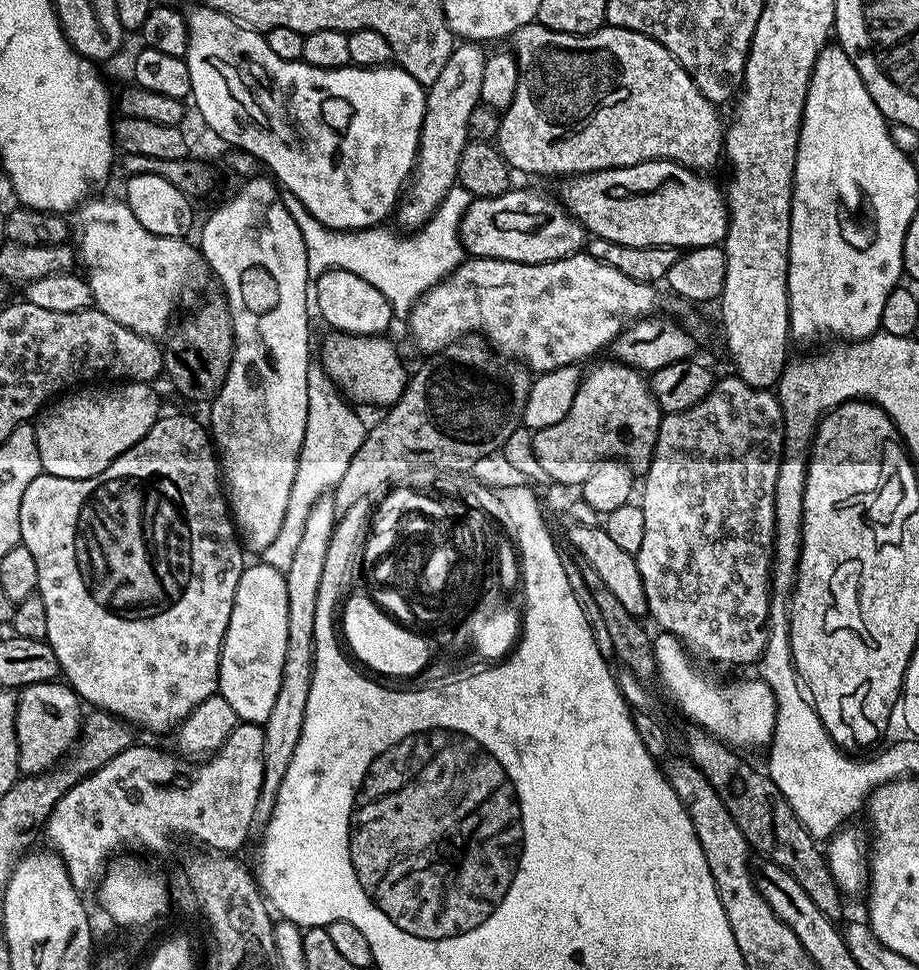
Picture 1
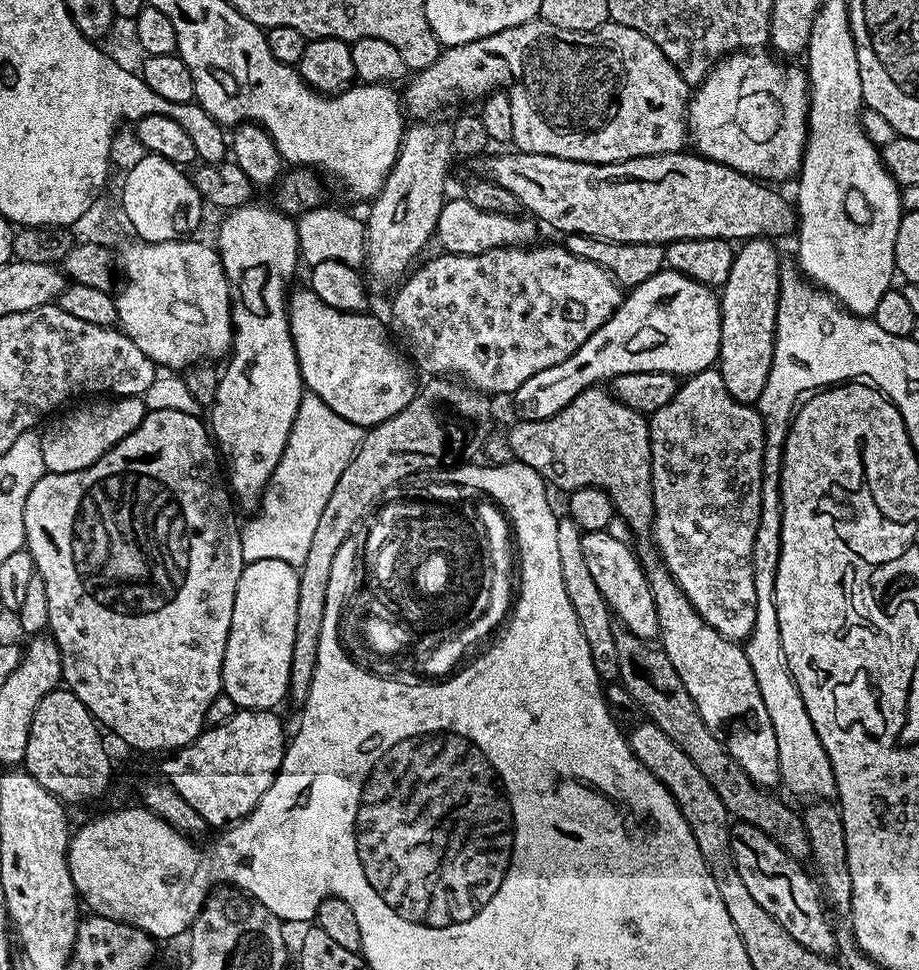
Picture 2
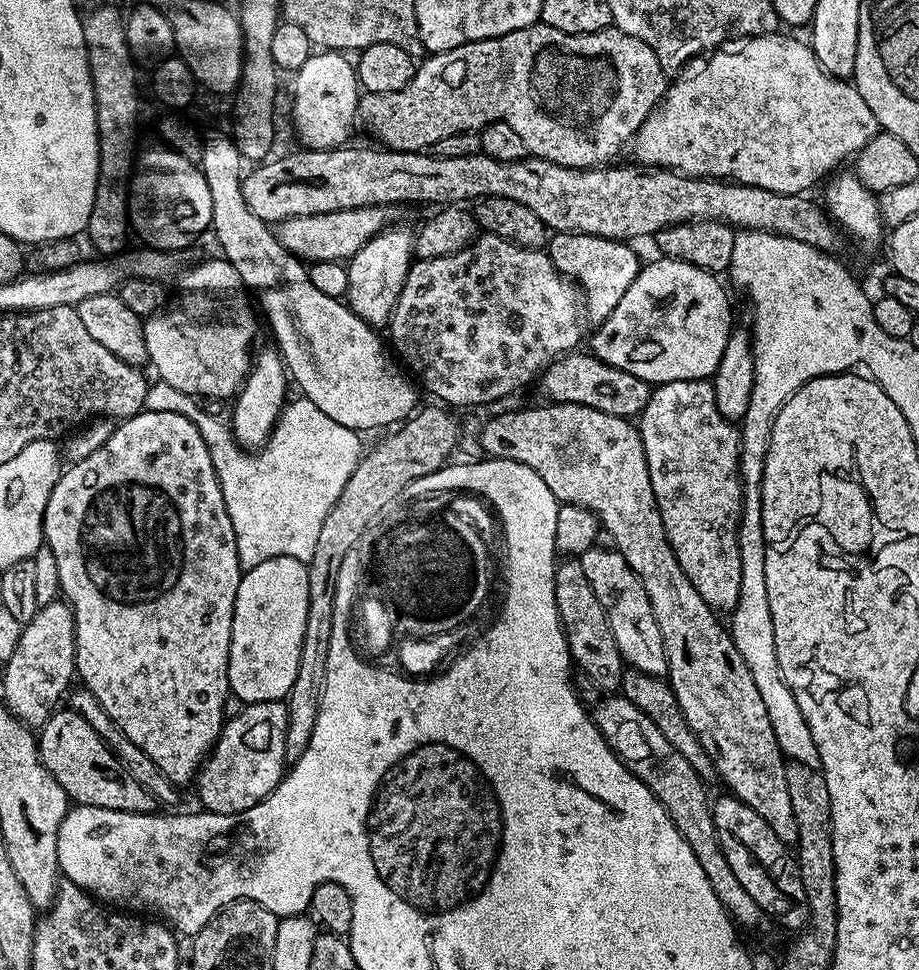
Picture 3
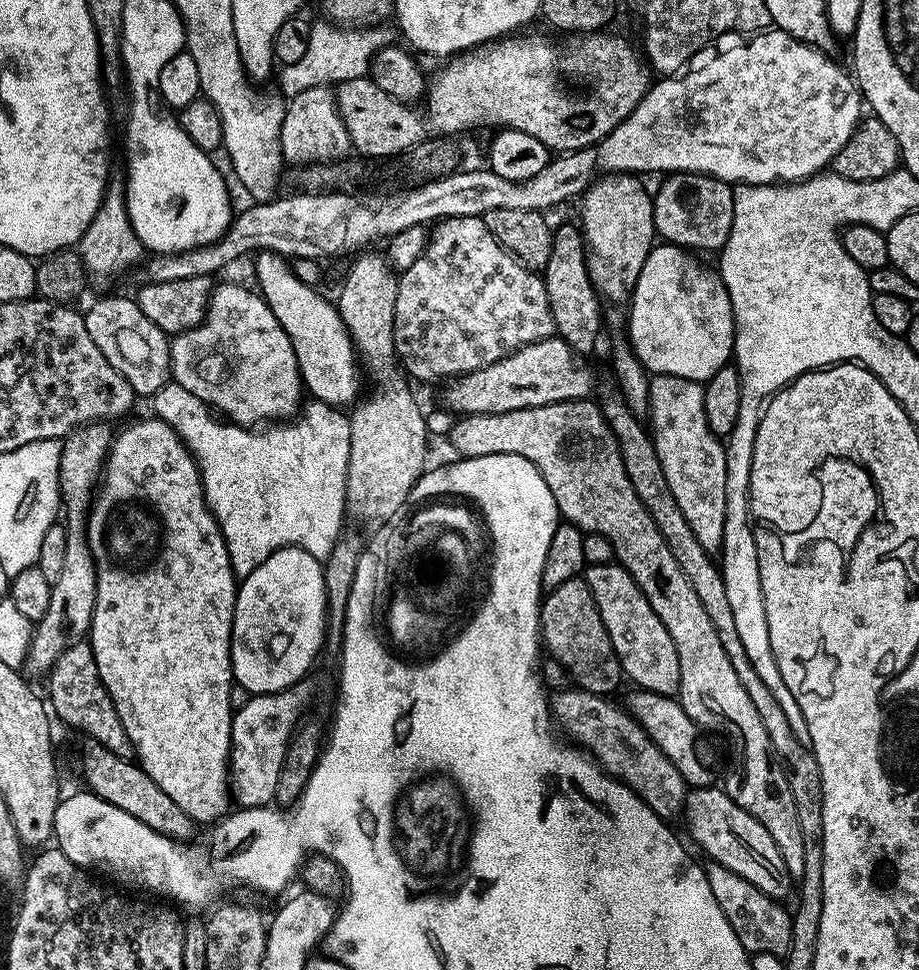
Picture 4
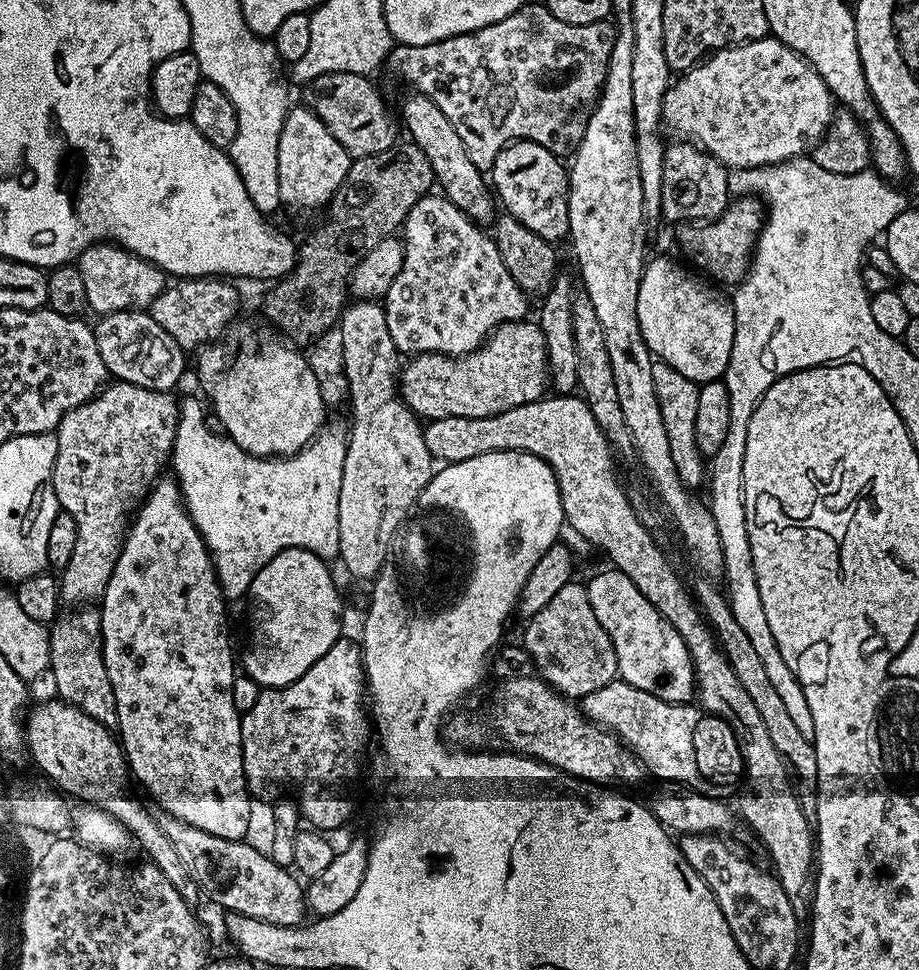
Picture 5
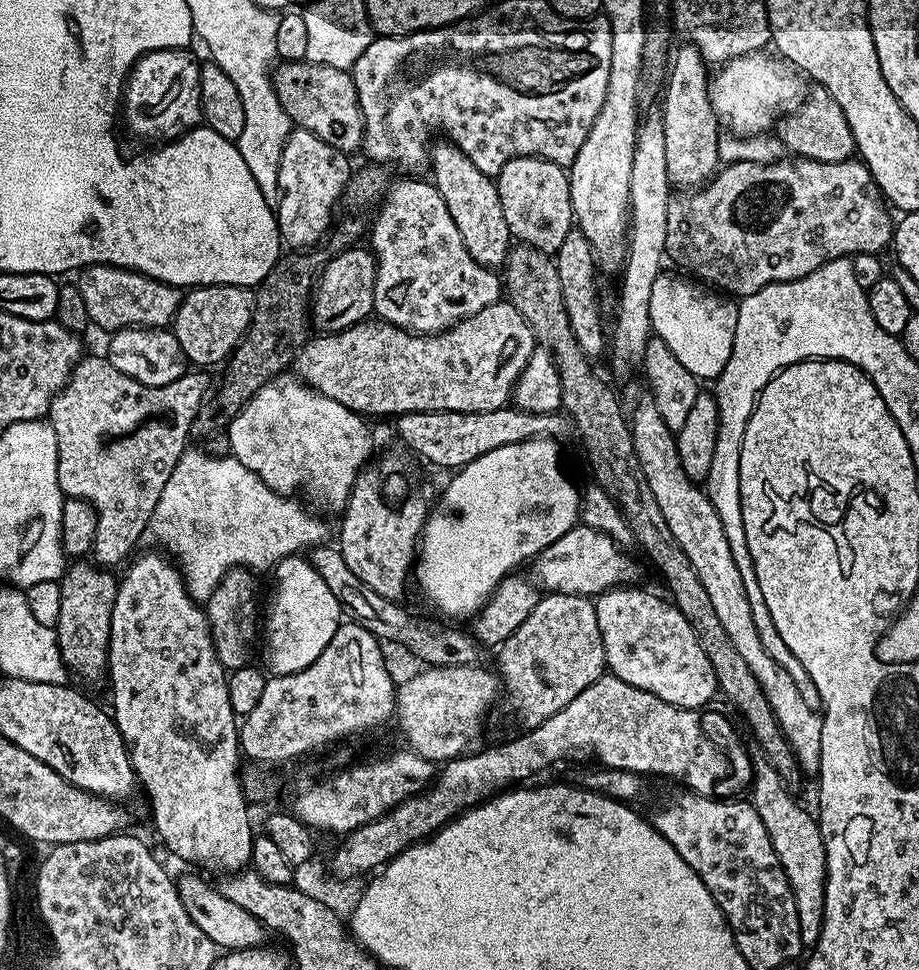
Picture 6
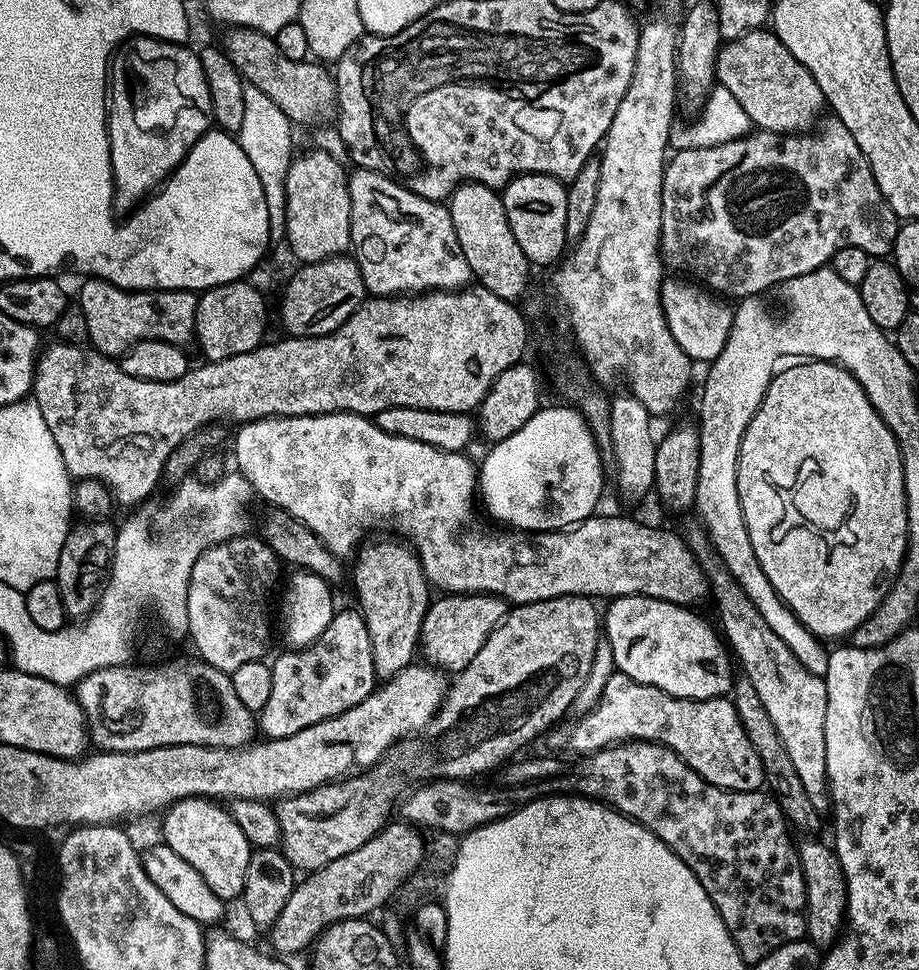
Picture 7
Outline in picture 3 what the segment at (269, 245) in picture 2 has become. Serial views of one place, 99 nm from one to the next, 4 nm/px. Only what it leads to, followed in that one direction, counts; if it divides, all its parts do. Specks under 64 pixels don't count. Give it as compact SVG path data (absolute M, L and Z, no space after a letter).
M275 347L264 348L255 353L252 368L248 372L239 392L234 397L230 408L230 427L240 447L255 450L268 441L268 436L276 426L276 419L284 409L286 397L289 395L290 376L285 369L283 357Z

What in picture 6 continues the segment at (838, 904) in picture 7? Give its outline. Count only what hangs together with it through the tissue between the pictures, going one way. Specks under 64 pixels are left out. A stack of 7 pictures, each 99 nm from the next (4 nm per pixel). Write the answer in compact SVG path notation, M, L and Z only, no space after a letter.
M752 756L752 771L750 803L754 810L758 810L758 818L762 818L762 826L766 826L766 834L770 834L774 854L778 854L778 862L790 882L794 906L798 910L798 934L805 946L811 946L822 934L826 902L826 846L822 842L819 819L813 813L811 816L792 797L793 791L784 785L765 756Z

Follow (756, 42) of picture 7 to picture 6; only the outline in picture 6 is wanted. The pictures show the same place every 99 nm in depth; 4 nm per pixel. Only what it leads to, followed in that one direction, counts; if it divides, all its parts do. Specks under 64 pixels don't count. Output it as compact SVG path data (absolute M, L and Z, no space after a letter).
M812 86L809 89L799 102L798 111L785 115L775 125L775 135L785 144L792 156L804 156L808 160L818 162L842 162L853 159L856 143L850 130L850 122L846 122L846 114L842 114L842 106L838 106L834 98L830 98L825 88Z

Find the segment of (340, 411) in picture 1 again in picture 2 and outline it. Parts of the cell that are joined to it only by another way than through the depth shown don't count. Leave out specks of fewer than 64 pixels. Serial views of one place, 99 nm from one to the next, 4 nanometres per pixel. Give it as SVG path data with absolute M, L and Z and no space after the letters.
M305 394L300 399L286 450L259 497L260 513L253 520L243 521L240 529L245 564L262 562L262 558L278 558L297 566L306 562L318 518L322 518L322 509L326 507L330 494L334 494L342 470L346 470L356 453L361 435L360 426L339 417L322 398Z

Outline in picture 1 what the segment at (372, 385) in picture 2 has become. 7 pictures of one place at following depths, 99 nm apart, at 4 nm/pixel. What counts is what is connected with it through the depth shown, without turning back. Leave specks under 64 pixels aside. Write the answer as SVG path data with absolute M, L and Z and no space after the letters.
M339 332L329 335L322 346L320 364L337 387L349 399L378 404L381 408L392 407L404 393L410 378L395 346L381 335L357 336Z

